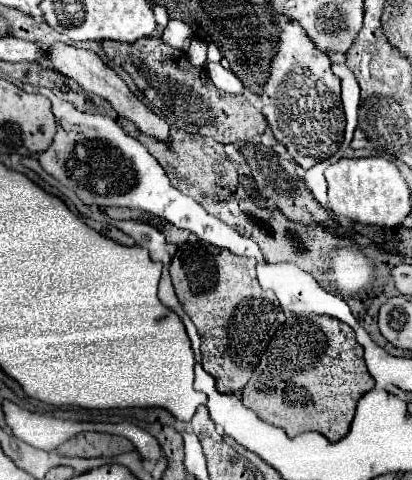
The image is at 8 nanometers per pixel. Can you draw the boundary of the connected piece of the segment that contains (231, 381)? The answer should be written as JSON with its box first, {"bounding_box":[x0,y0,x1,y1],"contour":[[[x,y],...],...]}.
{"bounding_box":[171,240,285,394],"contour":[[[203,240],[183,242],[177,248],[177,254],[171,260],[171,280],[175,294],[183,306],[183,310],[191,316],[197,332],[201,336],[201,366],[217,380],[217,390],[223,394],[235,394],[243,390],[243,386],[253,376],[261,358],[261,352],[269,346],[277,328],[285,322],[285,314],[279,305],[277,296],[271,290],[263,290],[255,276],[255,260],[235,256],[227,252],[227,248],[219,248],[207,244]]]}

